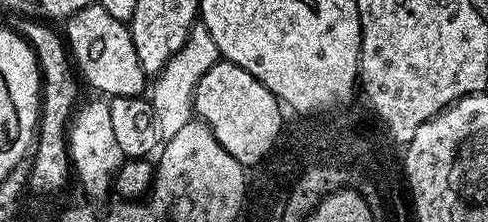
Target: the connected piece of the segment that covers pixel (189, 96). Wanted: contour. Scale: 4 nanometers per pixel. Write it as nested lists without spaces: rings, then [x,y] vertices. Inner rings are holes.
[[[202,25],[192,27],[185,45],[178,51],[165,69],[154,76],[149,87],[149,98],[153,117],[157,117],[160,136],[164,140],[173,137],[173,133],[179,132],[185,124],[192,122],[195,110],[195,90],[197,81],[209,73],[209,69],[214,63],[220,62],[221,56],[209,29]]]

